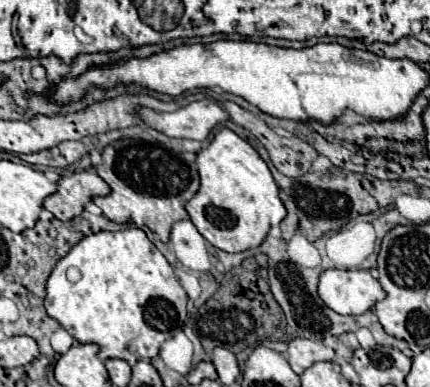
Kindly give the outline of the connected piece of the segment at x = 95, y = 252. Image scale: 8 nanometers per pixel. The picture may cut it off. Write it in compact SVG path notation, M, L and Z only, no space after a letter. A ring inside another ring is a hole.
M128 227L120 231L98 231L90 237L84 237L74 245L66 257L62 257L52 269L46 283L44 307L46 313L58 321L78 343L96 343L100 347L98 357L106 359L154 359L160 351L160 345L178 331L186 321L188 295L182 289L180 281L174 275L174 269L166 257L156 249L156 245L146 237L138 227ZM76 267L82 277L76 283L66 279L66 269Z

